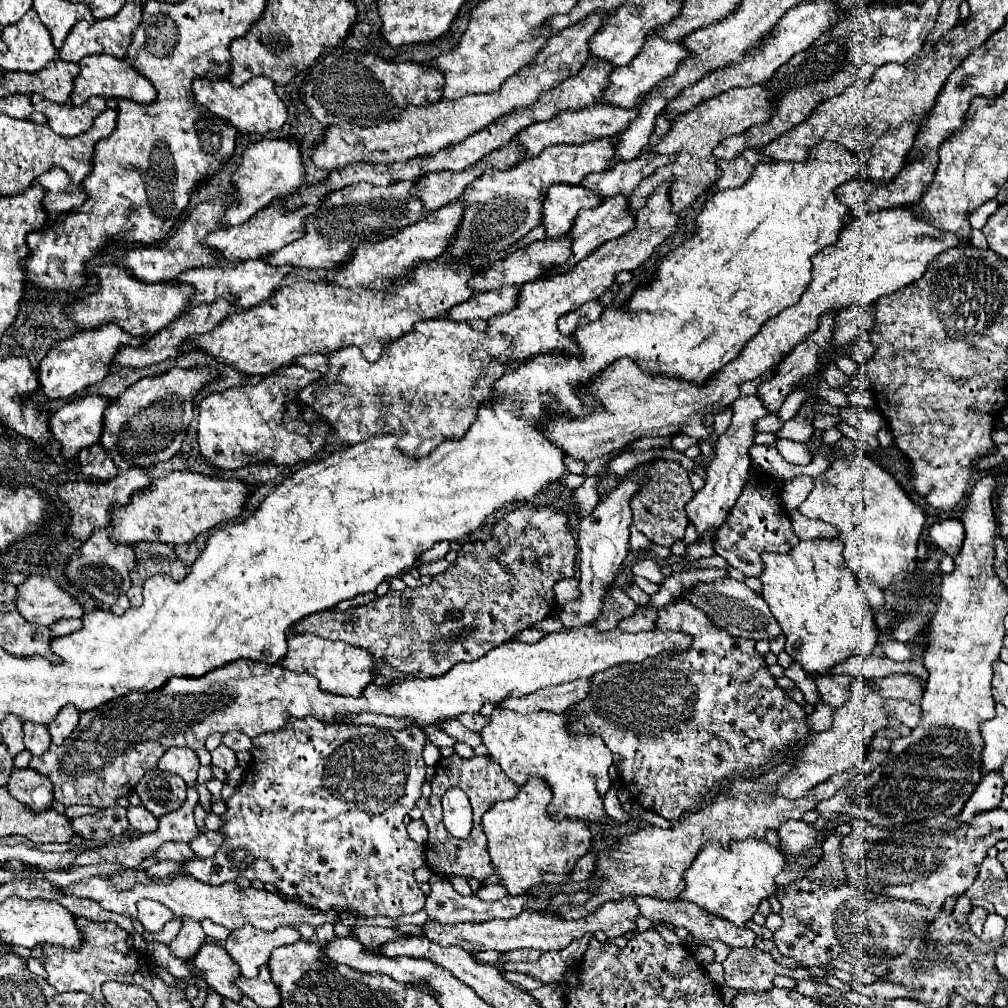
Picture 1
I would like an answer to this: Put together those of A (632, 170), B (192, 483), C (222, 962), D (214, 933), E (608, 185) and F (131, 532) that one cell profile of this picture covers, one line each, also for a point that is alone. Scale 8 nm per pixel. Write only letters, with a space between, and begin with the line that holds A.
A E
B F
C
D

